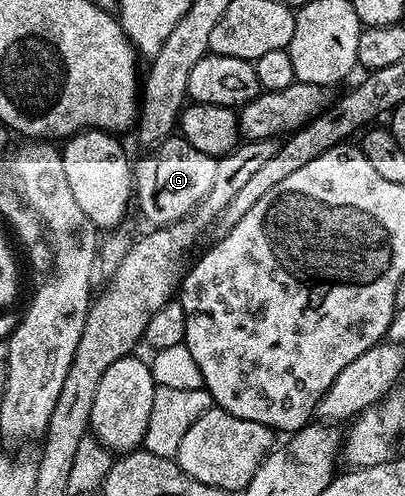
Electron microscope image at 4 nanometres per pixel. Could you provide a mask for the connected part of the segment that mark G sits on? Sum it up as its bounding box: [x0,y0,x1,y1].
[132,133,218,228]

